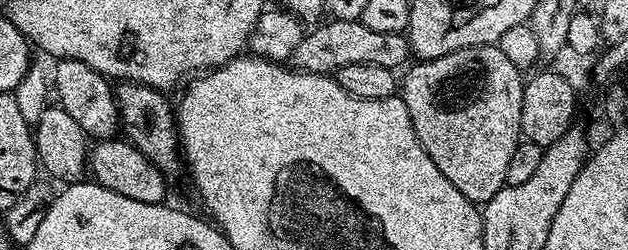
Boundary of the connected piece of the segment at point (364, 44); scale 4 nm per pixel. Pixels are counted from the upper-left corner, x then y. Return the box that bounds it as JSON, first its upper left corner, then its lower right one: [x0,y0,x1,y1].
[288,18,411,75]

